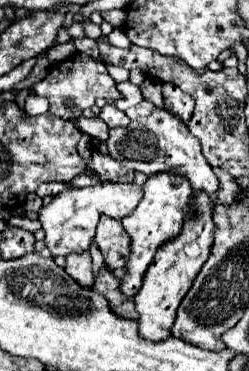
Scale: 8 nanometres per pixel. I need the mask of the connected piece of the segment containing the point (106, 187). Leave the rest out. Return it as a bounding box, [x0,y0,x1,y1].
[39,182,141,256]

